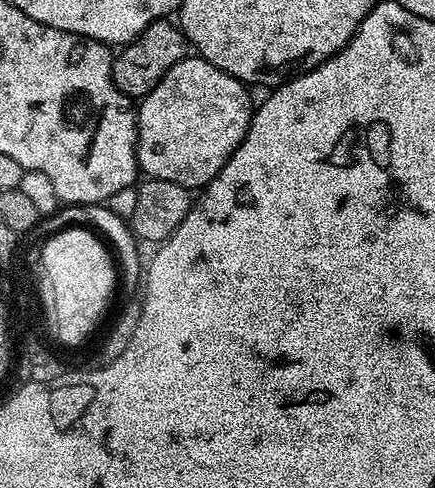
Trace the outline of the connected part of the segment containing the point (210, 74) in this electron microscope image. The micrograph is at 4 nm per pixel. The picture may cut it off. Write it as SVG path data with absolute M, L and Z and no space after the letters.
M196 54L186 55L163 77L147 95L140 97L135 108L137 114L137 167L146 177L167 182L179 182L179 186L200 190L212 182L215 174L223 170L231 154L243 142L253 120L255 105L246 85L231 74L211 66Z

